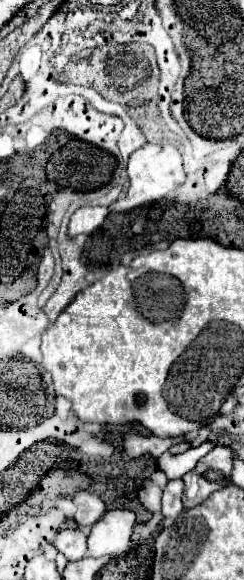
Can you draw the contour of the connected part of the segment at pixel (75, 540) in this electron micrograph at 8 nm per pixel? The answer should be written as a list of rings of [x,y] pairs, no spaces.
[[[63,529],[55,539],[55,547],[67,561],[79,561],[87,553],[87,537],[79,529]]]

